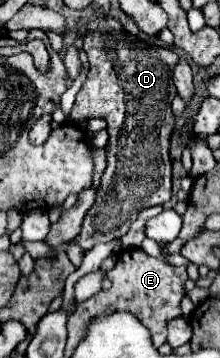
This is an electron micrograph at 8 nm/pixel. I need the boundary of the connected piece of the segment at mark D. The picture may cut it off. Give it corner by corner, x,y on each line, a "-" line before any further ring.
93,16
85,36
89,74
70,112
72,120
107,120
107,168
93,208
87,212
75,242
87,252
95,244
121,238
143,208
163,204
171,198
171,156
169,144
175,118
171,100
175,98
173,68
179,56
173,50
151,46
129,36
117,20

